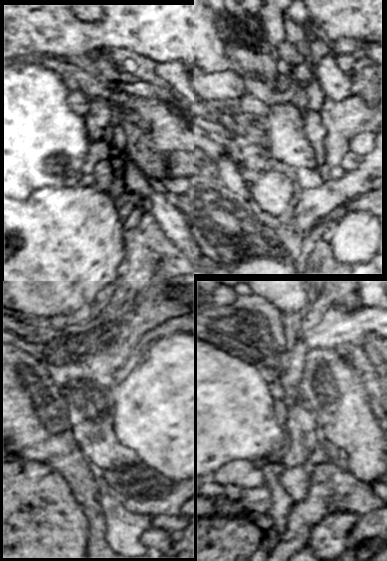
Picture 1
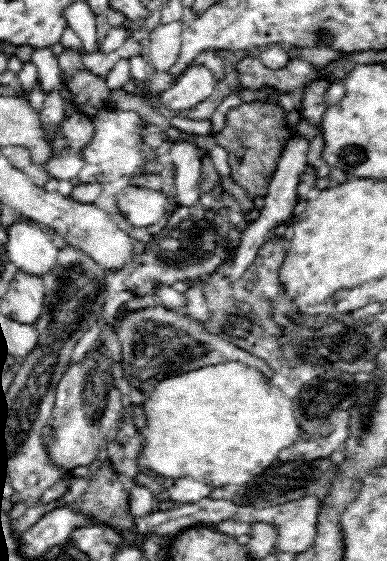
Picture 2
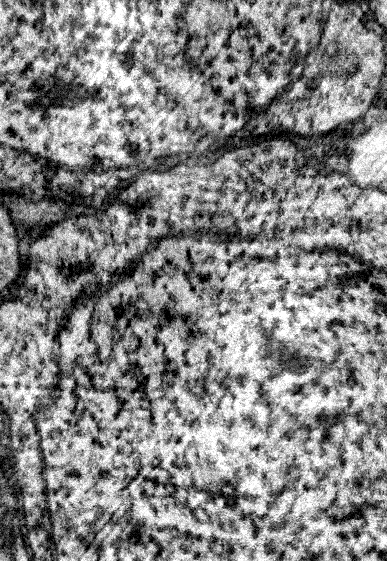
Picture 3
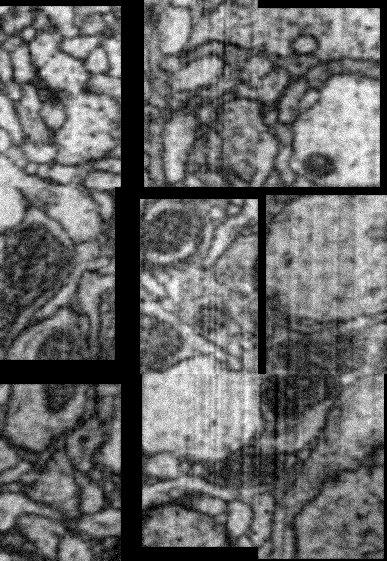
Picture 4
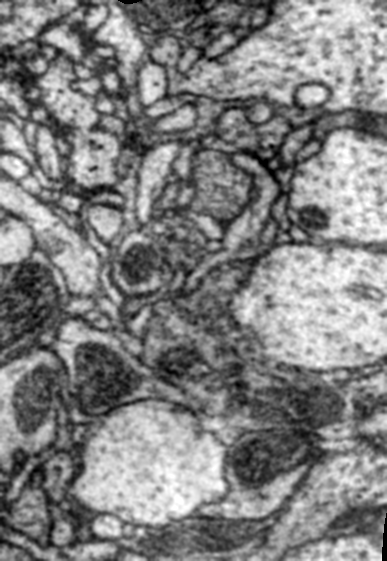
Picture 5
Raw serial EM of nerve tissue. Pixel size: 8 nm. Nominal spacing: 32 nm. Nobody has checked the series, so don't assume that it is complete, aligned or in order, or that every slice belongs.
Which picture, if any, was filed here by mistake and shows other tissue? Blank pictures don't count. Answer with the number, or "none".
3

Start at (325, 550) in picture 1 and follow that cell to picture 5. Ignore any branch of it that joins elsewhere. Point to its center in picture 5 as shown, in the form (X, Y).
(13, 560)

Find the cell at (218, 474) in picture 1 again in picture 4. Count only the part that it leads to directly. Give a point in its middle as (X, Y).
(162, 467)

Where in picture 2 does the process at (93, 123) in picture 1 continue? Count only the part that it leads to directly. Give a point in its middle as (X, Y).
(314, 102)

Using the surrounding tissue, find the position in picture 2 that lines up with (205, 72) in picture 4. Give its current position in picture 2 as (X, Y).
(198, 83)

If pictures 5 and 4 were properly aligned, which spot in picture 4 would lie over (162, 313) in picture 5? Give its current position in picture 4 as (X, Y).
(193, 273)

